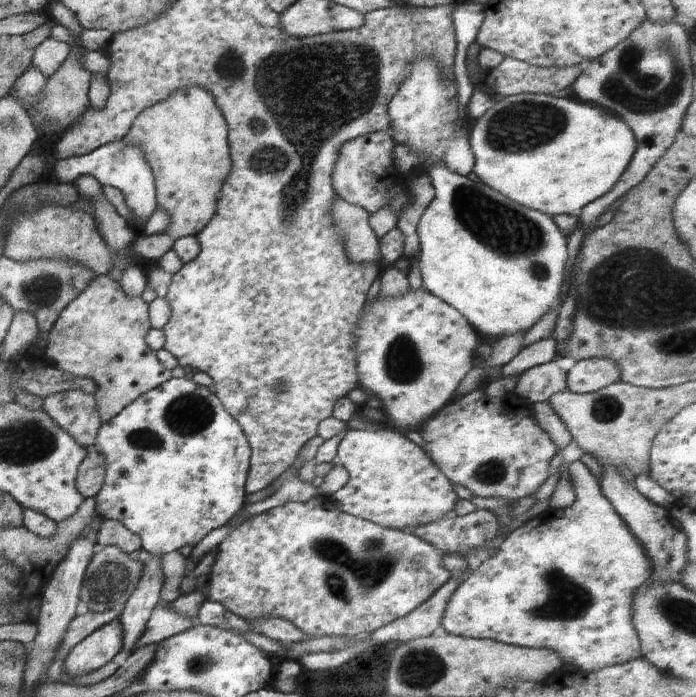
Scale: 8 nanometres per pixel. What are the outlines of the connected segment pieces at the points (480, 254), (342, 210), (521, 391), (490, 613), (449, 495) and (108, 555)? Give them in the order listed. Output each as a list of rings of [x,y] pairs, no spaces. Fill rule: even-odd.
[[[436,161],[426,168],[426,173],[431,176],[431,183],[435,190],[432,202],[421,212],[418,221],[417,233],[420,243],[420,260],[417,275],[422,277],[423,288],[435,294],[450,306],[453,306],[466,320],[473,326],[475,332],[484,342],[490,342],[508,335],[526,333],[536,324],[544,314],[553,308],[560,307],[560,292],[564,286],[566,278],[566,262],[568,262],[568,252],[566,251],[566,236],[560,232],[556,223],[547,214],[526,208],[516,201],[506,198],[503,194],[485,185],[483,182],[474,182],[470,178],[462,176],[450,170],[444,161]]]
[[[337,196],[333,217],[352,262],[376,263],[380,259],[379,238],[369,223],[369,212]]]
[[[555,360],[550,361],[525,370],[519,376],[513,392],[532,405],[544,403],[553,394],[567,388],[566,375]]]
[[[582,459],[570,463],[566,470],[571,486],[574,487],[575,501],[563,509],[544,511],[542,514],[528,519],[519,528],[510,531],[504,542],[500,544],[497,554],[493,558],[486,559],[464,584],[457,586],[458,589],[454,591],[447,602],[441,624],[453,635],[472,637],[473,639],[492,639],[509,645],[528,648],[546,647],[561,654],[565,666],[585,671],[597,671],[602,670],[604,667],[622,665],[642,656],[639,636],[632,620],[633,604],[635,590],[651,578],[653,564],[641,544],[633,536],[632,531],[626,526],[623,518],[614,510],[612,503],[601,493],[597,478],[583,463]]]
[[[353,430],[342,435],[336,461],[349,474],[348,482],[332,494],[332,502],[343,513],[374,524],[406,531],[439,521],[454,512],[458,495],[423,447],[400,432]]]
[[[117,546],[97,547],[86,567],[80,587],[79,600],[86,604],[86,608],[90,612],[94,610],[101,613],[102,611],[116,608],[121,610],[129,599],[130,594],[132,594],[134,587],[138,584],[142,573],[142,563],[130,560],[129,554],[120,550]]]

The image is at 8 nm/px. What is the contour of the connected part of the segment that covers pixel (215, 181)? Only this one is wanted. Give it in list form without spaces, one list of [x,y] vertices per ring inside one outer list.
[[[196,85],[178,91],[136,116],[123,142],[141,149],[152,171],[157,208],[168,215],[162,234],[175,241],[197,235],[215,216],[221,188],[232,170],[227,136],[227,122],[213,93]]]

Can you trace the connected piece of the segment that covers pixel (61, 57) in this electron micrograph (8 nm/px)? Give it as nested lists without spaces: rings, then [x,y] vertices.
[[[48,36],[36,47],[31,64],[48,78],[62,66],[62,63],[68,58],[70,49],[70,44]]]

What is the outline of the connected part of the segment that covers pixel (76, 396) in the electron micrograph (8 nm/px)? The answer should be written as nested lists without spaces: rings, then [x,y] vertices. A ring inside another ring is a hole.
[[[64,391],[47,396],[42,409],[84,450],[94,447],[102,423],[94,395],[82,391]]]

